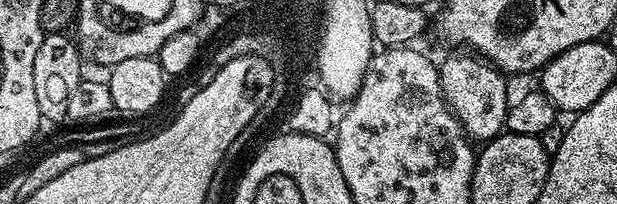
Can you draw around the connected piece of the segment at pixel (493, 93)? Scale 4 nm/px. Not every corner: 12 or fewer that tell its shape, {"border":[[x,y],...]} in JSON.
{"border":[[472,53],[439,64],[448,107],[473,141],[508,121],[505,72]]}

